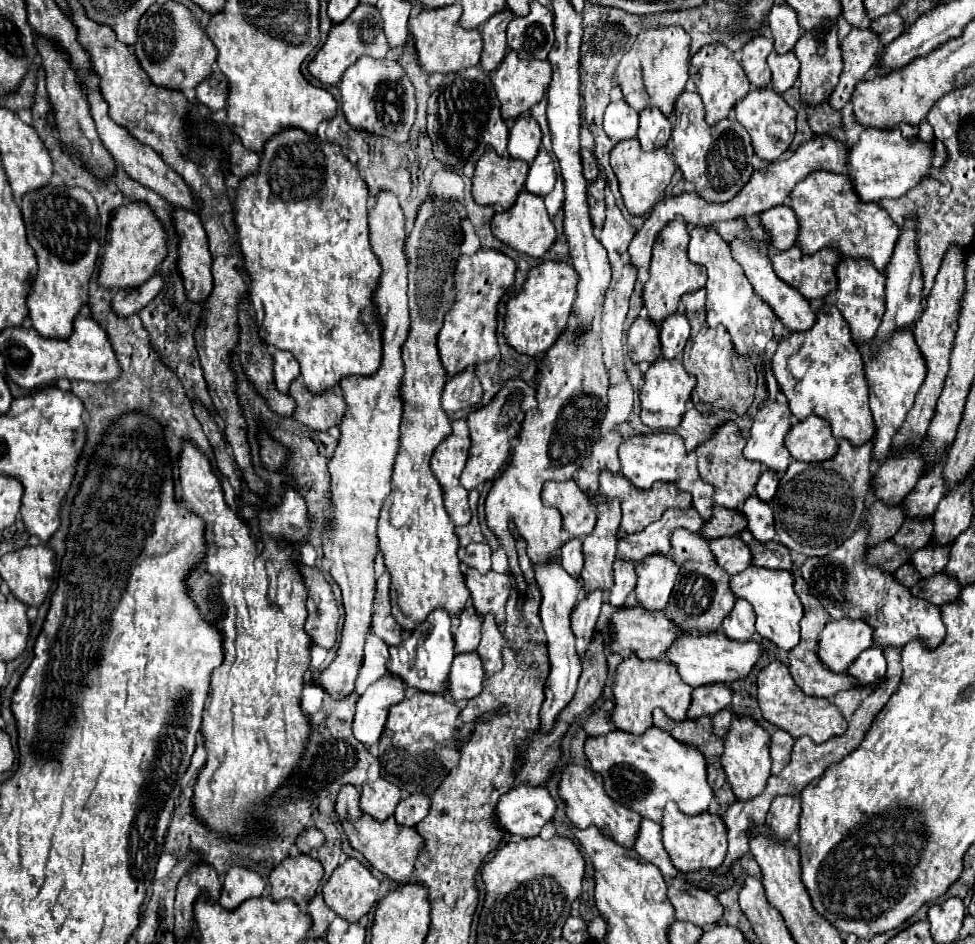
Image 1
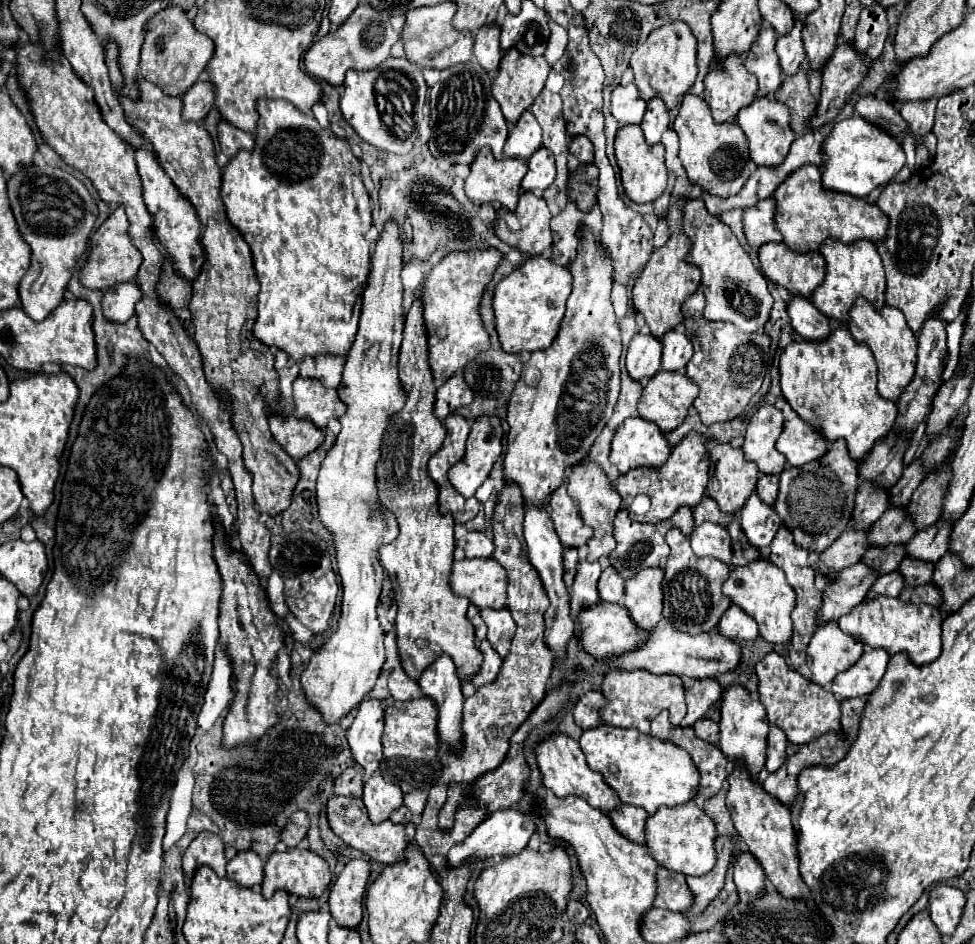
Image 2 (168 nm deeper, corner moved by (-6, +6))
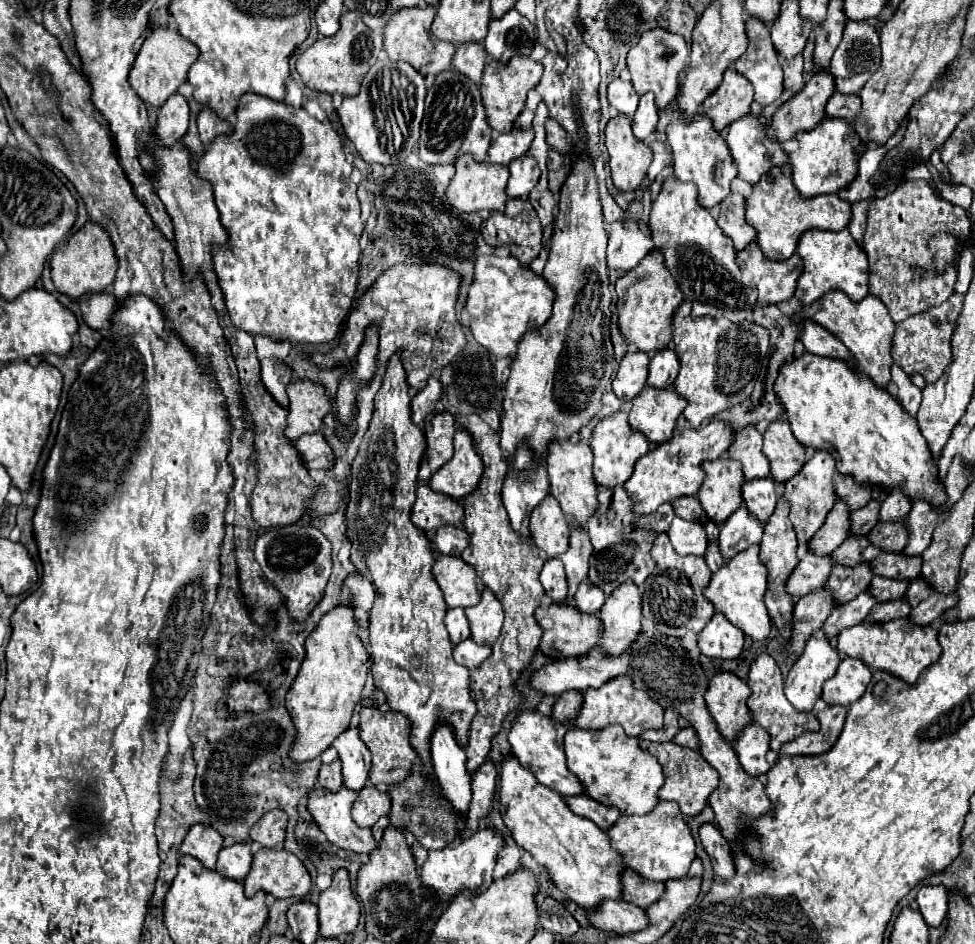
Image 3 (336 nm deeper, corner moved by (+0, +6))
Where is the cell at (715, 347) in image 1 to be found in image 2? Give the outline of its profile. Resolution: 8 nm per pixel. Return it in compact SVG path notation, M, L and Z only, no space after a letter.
M695 292L683 302L681 312L691 324L695 324L695 328L687 328L695 352L685 368L687 376L699 386L699 396L695 398L693 406L699 412L701 422L709 426L715 422L727 422L737 418L749 404L751 396L759 392L767 370L765 362L771 360L769 356L771 338L767 334L745 334L729 322L710 321L705 326L706 321L701 314L703 306L705 306L703 292Z

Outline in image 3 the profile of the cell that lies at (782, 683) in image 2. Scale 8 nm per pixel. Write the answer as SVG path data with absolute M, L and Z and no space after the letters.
M761 654L759 658L753 660L747 684L751 688L749 708L751 708L751 714L753 714L753 722L763 726L771 734L771 750L777 752L785 742L791 742L793 738L801 736L807 730L811 730L811 732L819 730L819 718L813 712L797 712L795 708L791 708L791 704L789 704L789 700L785 698L785 692L783 692L781 670L769 654Z

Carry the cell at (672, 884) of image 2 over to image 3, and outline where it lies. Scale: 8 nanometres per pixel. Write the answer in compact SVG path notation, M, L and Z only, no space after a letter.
M627 868L623 876L625 876L623 878L623 900L625 902L633 902L639 908L649 908L663 896L665 882L647 880L631 868Z

